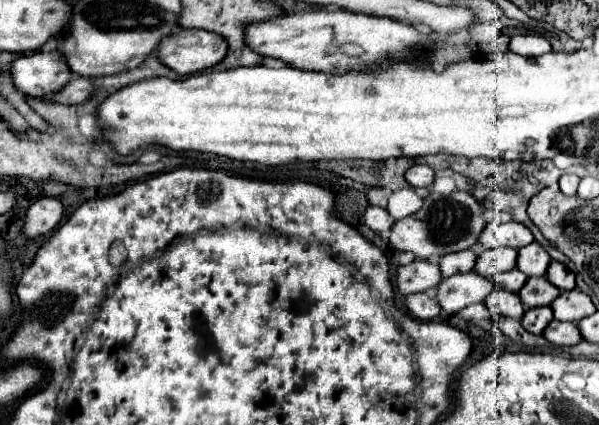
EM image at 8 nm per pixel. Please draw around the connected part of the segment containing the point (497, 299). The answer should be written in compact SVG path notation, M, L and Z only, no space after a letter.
M494 288L486 296L486 308L490 310L492 318L514 318L520 320L524 314L524 306L520 302L520 296L514 292L506 292L504 288Z

